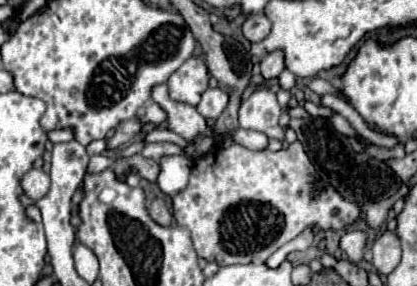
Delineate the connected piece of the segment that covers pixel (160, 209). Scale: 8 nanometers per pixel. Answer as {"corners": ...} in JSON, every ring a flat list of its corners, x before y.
{"corners":[[155,198,155,200,151,202,151,206,149,206,149,214,151,214,151,218,153,218,157,224,161,224,161,226,169,226,171,220,173,220,169,208,165,206,165,202,163,202,161,198]]}

